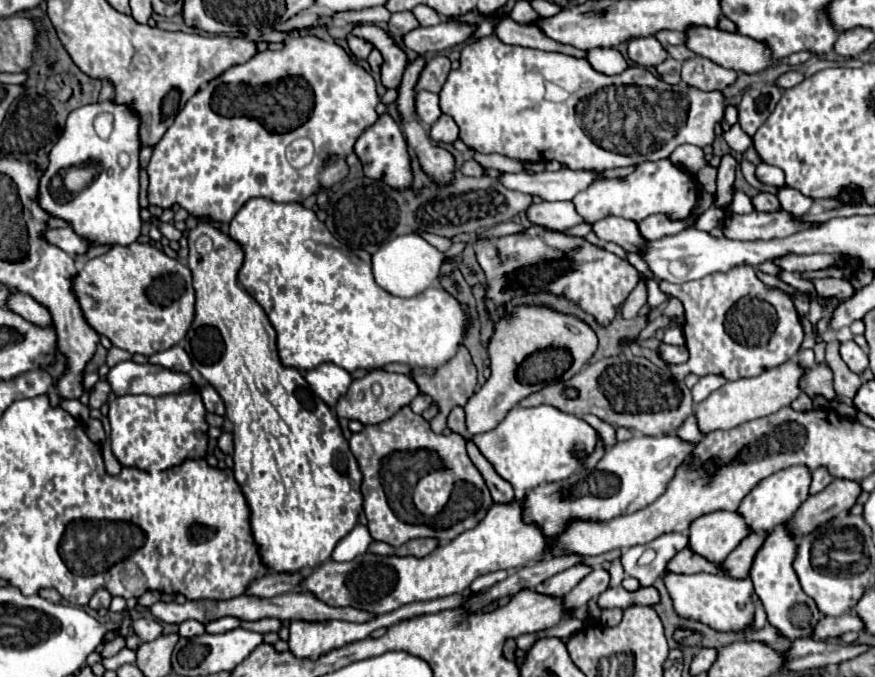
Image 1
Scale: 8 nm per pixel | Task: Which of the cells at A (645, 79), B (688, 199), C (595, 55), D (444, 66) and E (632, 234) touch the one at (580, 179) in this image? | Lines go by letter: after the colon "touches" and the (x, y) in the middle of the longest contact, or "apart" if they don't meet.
A: touches (581, 169)
B: touches (590, 185)
C: apart
D: apart
E: apart

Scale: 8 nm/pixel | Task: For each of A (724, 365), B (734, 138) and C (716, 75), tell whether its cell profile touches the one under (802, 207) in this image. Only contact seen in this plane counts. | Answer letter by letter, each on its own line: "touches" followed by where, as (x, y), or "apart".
A: apart
B: apart
C: apart

